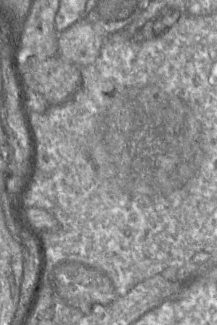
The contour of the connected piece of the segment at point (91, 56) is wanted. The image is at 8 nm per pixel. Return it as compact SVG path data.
M81 18L58 34L58 55L78 67L89 65L99 56L104 39L102 32Z

